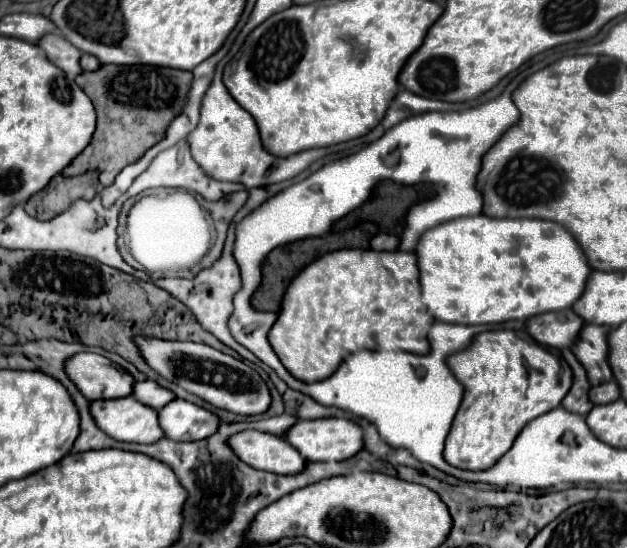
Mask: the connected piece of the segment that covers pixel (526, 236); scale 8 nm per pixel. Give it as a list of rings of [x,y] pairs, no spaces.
[[[483,214],[455,218],[423,232],[413,252],[419,266],[423,304],[435,320],[453,324],[499,324],[571,308],[591,272],[579,244],[563,226],[535,218],[489,218]]]

